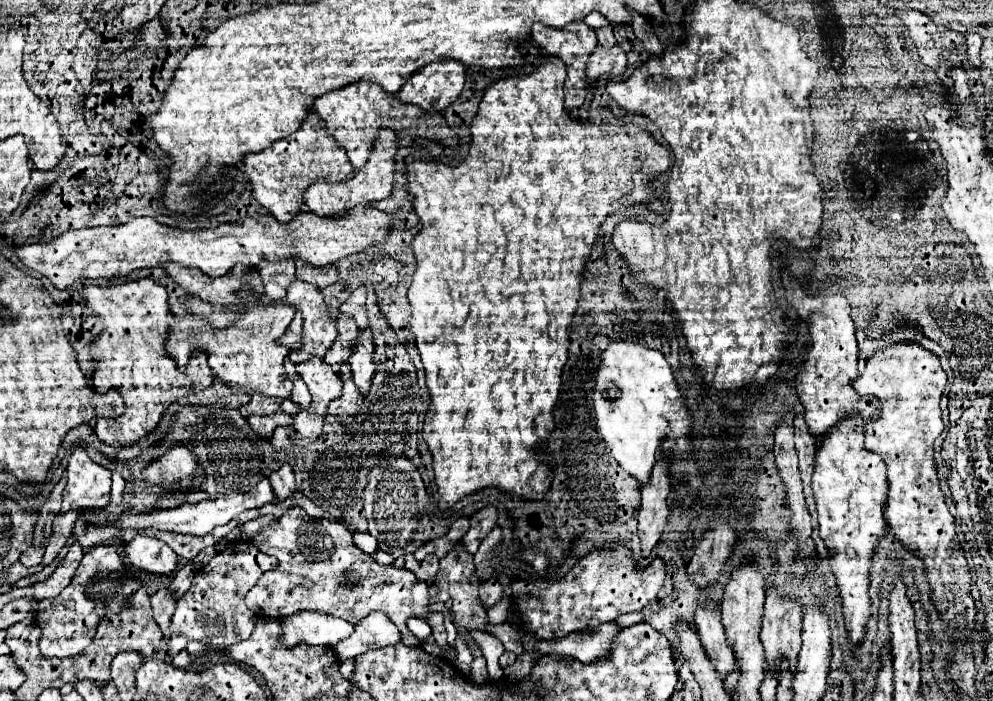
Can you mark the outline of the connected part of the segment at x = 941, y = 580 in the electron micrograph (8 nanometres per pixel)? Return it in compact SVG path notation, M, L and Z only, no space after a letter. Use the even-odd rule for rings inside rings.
M897 343L887 347L885 351L877 353L873 359L867 361L865 373L853 381L853 387L859 395L875 395L883 409L879 419L867 421L865 427L865 449L879 453L883 461L887 463L887 479L889 479L889 499L885 505L885 519L887 527L891 529L893 537L903 543L905 549L909 549L913 555L917 555L923 561L923 571L927 575L927 583L931 585L929 597L935 605L937 613L941 615L941 621L959 631L975 631L975 615L977 607L969 591L969 569L967 561L963 557L963 547L959 543L959 537L955 533L955 519L949 513L949 507L945 505L943 493L939 489L937 479L937 465L933 459L933 443L943 431L941 421L941 407L939 399L947 385L947 375L939 363L939 357L931 351L925 351L923 347L915 343Z

